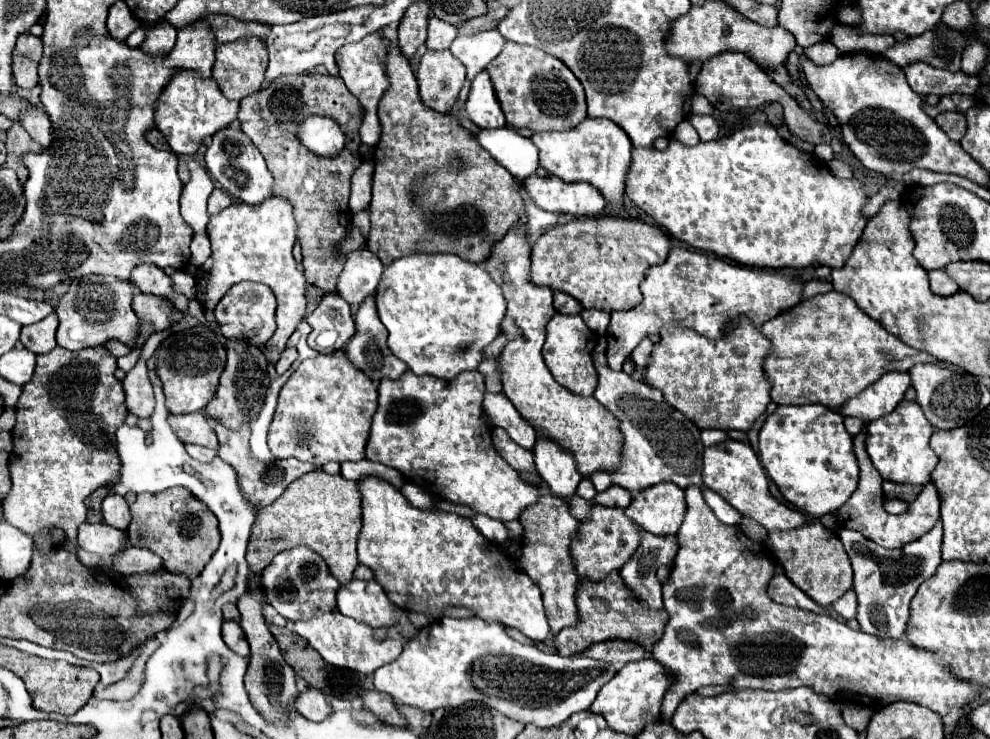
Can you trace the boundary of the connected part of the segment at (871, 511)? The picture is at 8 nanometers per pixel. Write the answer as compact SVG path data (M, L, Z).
M866 428L854 436L854 452L860 464L860 482L856 492L850 496L850 500L838 510L838 520L842 522L842 526L852 528L852 530L860 530L866 538L874 540L876 544L884 546L884 548L902 548L904 544L918 540L920 536L924 536L926 532L930 532L934 528L934 524L940 518L940 498L938 492L934 488L932 482L926 484L926 488L922 490L922 494L910 504L910 508L904 514L892 516L884 510L884 492L882 492L882 478L880 472L872 466L872 460L868 458L868 452L864 450L864 442L866 442Z

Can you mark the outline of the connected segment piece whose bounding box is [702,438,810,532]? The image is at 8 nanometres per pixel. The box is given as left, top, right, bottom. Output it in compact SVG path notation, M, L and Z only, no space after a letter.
M724 440L724 444L716 444L704 450L704 468L702 468L702 480L704 486L720 494L726 502L730 502L742 516L758 522L768 532L772 530L788 530L802 526L804 522L810 522L810 518L792 512L788 506L780 504L776 498L770 496L768 488L768 474L760 464L760 458L756 450L748 442L740 440Z

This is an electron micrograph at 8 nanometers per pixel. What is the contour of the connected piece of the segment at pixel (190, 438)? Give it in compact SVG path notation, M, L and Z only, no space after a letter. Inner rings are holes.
M202 412L186 414L186 438L184 444L200 444L206 448L218 450L218 438L214 430L208 426L208 420Z

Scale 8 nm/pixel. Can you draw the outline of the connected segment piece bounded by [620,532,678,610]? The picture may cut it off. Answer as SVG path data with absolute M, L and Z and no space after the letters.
M642 532L642 542L638 552L628 560L628 566L620 570L624 584L640 598L650 610L660 610L662 604L662 584L656 576L658 566L670 564L678 552L676 536L658 538L654 534Z

